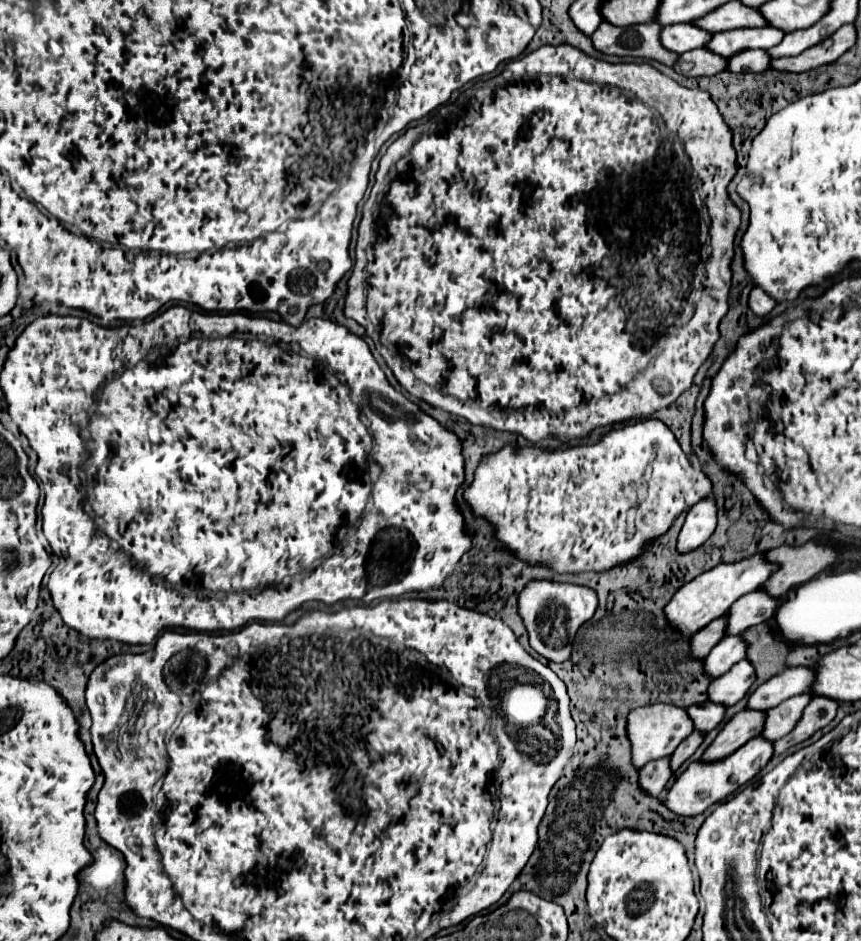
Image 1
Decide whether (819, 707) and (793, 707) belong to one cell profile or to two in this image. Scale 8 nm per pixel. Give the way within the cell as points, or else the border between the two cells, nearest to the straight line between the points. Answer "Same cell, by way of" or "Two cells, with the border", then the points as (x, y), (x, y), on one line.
Two cells, with the border (774, 742), (788, 735), (795, 728), (795, 725), (800, 722), (803, 716), (805, 707), (813, 700), (814, 696)

